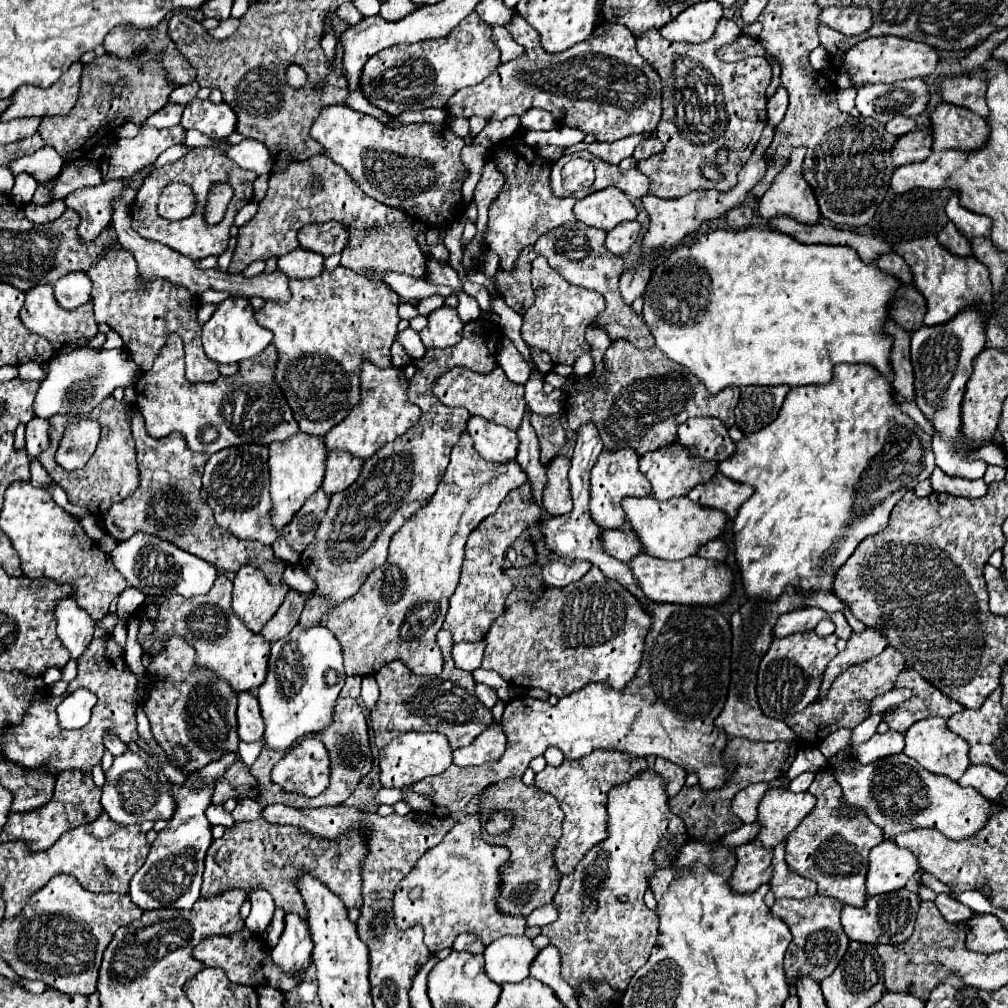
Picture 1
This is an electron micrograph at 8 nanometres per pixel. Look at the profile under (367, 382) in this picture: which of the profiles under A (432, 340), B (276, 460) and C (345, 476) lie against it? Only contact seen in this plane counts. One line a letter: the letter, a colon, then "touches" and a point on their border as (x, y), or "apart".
A: apart
B: touches (324, 444)
C: touches (349, 452)

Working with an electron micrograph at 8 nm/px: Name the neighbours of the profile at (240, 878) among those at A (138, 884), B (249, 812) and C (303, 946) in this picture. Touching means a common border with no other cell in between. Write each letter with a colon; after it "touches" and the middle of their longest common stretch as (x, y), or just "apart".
A: touches (203, 867)
B: touches (248, 820)
C: touches (296, 913)

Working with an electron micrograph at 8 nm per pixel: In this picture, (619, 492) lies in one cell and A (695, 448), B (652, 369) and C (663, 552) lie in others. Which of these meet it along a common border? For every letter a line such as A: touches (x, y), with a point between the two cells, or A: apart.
A: apart
B: touches (624, 448)
C: touches (624, 510)

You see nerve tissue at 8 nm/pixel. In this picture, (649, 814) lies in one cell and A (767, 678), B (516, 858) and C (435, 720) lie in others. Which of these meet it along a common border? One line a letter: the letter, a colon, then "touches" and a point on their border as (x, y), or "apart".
A: apart
B: touches (558, 887)
C: apart

